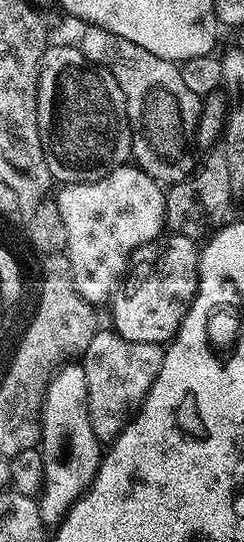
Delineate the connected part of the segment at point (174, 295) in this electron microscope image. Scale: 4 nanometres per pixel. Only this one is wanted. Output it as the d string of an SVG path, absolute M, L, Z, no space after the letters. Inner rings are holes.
M170 235L167 240L166 256L163 257L158 272L151 279L144 280L135 291L122 296L119 294L113 300L113 330L128 341L169 344L190 312L190 304L194 301L194 294L198 292L199 244L183 235Z

